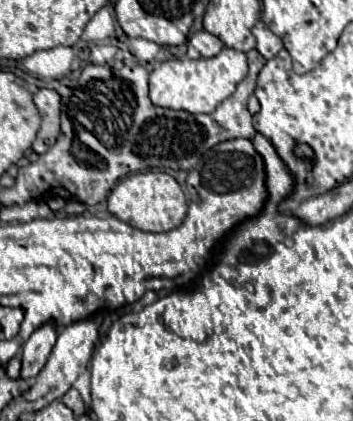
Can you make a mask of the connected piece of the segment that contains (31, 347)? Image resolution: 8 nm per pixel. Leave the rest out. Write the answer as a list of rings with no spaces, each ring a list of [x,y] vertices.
[[[55,320],[45,322],[43,326],[39,326],[31,334],[31,338],[25,342],[23,352],[21,352],[21,358],[23,358],[21,378],[25,378],[25,380],[35,378],[43,370],[55,342],[57,342],[57,324],[55,324]]]

